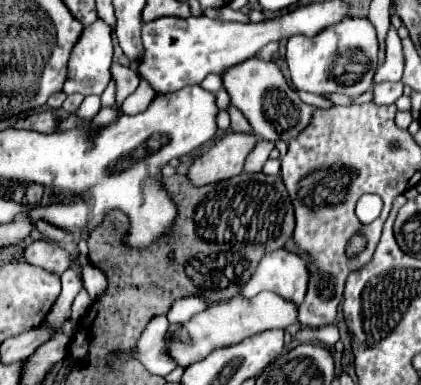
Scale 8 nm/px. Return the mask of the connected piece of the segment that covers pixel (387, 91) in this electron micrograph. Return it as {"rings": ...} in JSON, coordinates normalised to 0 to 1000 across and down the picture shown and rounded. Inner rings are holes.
{"rings":[[[888,213],[884,223],[884,265],[898,275],[936,270],[945,249],[955,249],[955,213]]]}

